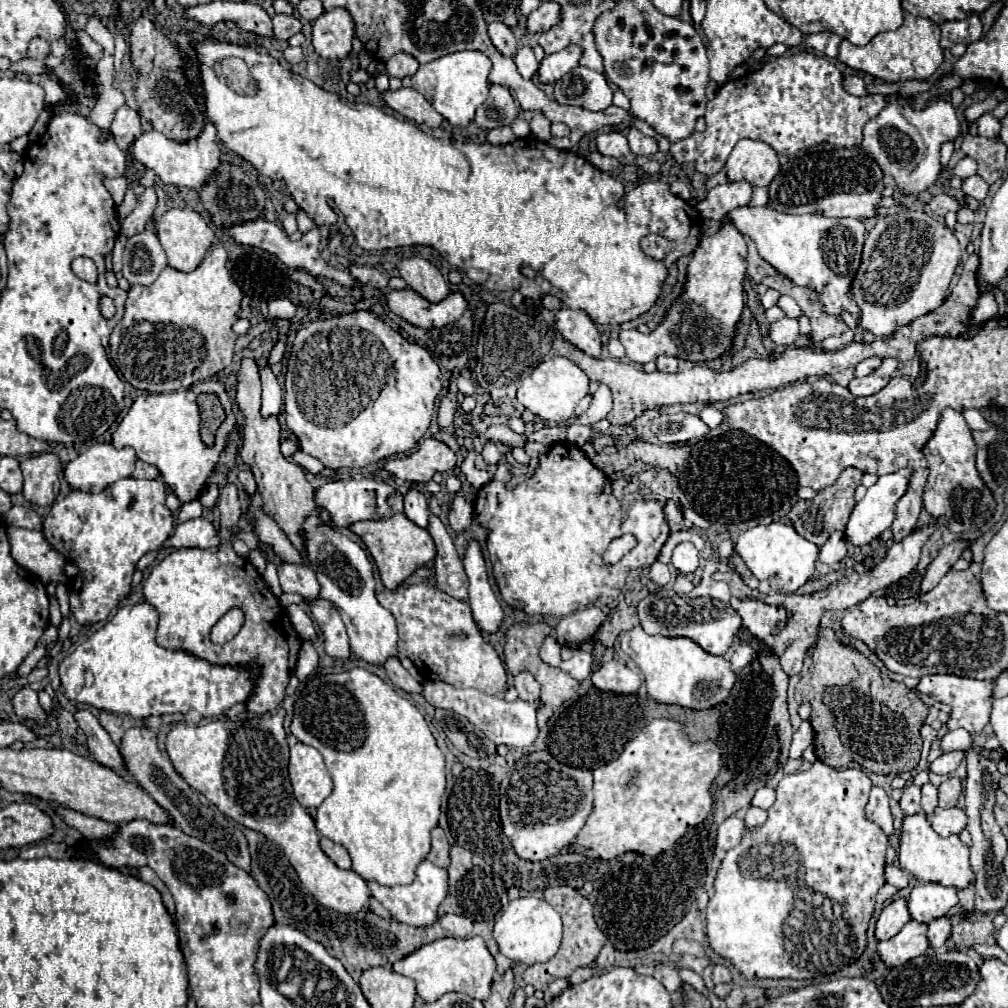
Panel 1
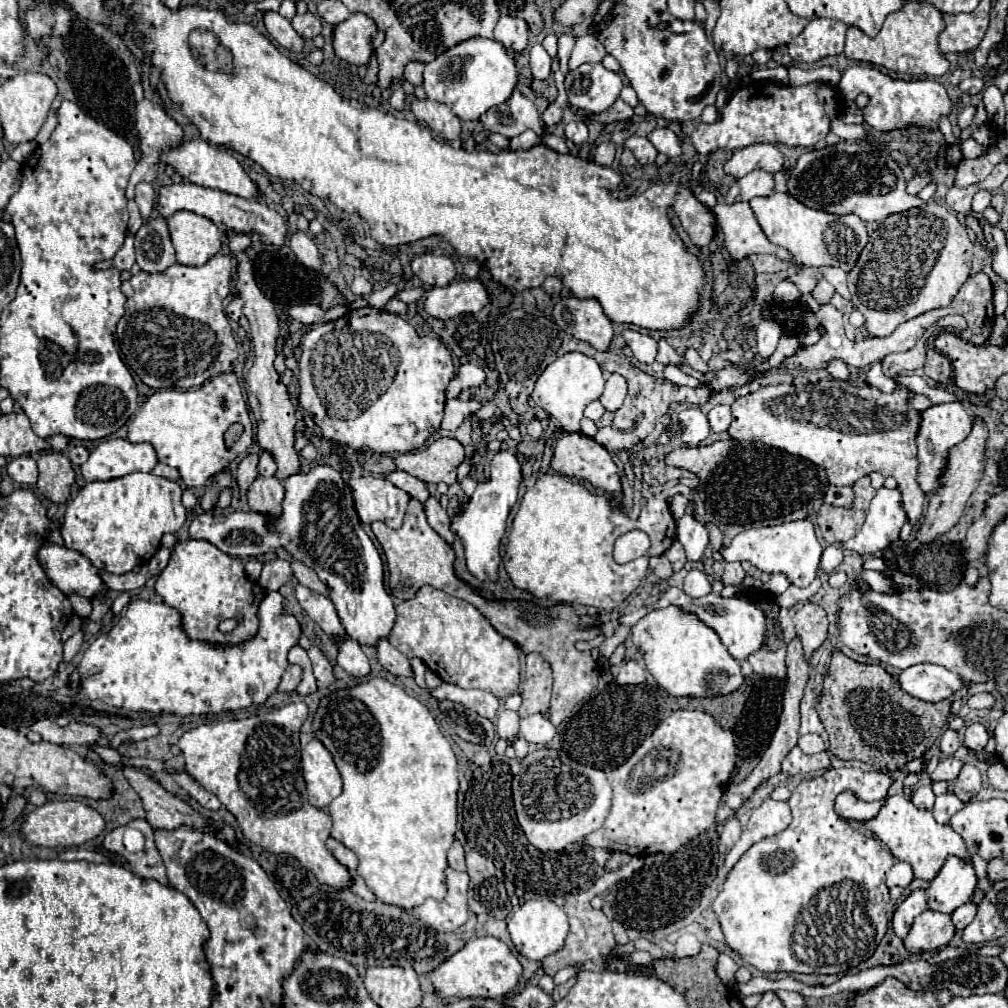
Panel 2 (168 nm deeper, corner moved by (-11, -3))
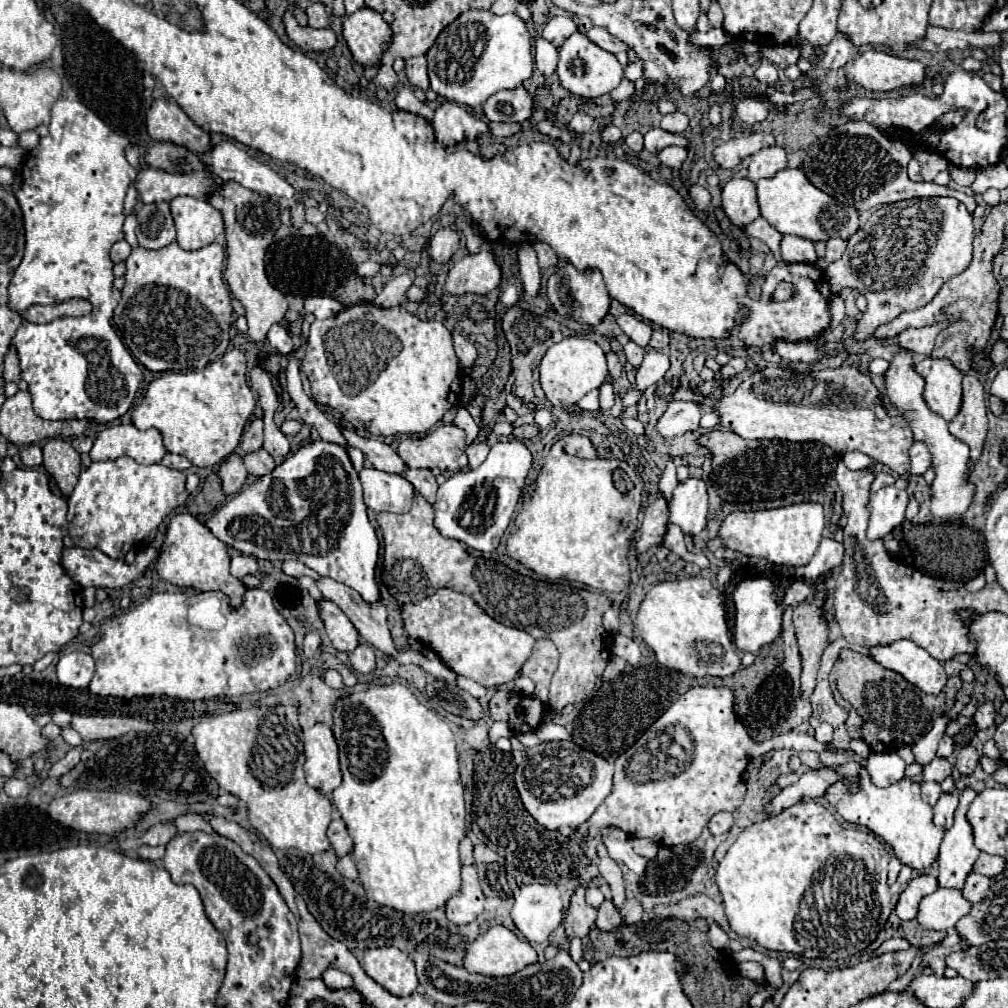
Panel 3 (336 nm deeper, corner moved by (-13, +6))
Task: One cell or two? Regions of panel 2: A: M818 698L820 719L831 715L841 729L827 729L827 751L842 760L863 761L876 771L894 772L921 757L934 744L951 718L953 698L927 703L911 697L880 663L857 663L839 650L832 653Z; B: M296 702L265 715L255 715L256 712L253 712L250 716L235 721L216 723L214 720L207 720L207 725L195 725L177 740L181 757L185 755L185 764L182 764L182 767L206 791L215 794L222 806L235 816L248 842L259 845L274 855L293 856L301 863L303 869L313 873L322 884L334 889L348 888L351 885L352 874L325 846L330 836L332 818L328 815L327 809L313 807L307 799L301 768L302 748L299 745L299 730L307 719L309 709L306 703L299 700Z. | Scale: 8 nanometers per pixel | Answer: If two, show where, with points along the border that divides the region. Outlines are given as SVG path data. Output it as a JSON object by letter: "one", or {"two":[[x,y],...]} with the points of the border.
{"A":"one","B":"one"}

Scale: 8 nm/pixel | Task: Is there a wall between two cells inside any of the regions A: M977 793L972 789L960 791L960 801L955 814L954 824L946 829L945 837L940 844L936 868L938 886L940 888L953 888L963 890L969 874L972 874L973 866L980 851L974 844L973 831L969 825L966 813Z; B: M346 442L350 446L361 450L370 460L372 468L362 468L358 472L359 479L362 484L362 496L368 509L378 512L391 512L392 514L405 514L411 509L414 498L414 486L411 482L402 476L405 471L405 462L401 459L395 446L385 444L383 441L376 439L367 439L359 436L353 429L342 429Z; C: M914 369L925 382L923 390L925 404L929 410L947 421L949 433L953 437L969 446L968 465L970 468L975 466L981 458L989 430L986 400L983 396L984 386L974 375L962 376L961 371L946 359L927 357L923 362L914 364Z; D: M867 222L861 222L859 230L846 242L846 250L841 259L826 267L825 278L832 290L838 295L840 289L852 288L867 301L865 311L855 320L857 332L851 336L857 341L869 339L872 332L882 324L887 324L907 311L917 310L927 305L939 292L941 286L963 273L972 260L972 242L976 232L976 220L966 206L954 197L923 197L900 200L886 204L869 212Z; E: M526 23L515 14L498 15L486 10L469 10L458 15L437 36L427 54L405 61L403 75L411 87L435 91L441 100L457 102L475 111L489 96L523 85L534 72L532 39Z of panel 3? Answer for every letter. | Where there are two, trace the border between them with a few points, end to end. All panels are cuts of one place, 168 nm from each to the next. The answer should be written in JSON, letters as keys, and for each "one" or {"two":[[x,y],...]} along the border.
{"A":"one","B":{"two":[[372,468],[375,467],[401,475]]},"C":{"two":[[964,376],[960,408],[949,423]]},"D":"one","E":{"two":[[424,54],[427,70],[430,86]]}}

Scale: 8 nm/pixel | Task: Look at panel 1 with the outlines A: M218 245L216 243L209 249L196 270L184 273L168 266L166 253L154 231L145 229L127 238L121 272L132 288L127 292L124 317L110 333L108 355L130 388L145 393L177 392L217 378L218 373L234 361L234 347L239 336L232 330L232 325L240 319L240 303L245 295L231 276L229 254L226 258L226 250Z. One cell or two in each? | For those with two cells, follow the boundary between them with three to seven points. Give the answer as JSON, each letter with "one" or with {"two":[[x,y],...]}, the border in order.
{"A":{"two":[[168,266],[150,285],[131,286]]}}

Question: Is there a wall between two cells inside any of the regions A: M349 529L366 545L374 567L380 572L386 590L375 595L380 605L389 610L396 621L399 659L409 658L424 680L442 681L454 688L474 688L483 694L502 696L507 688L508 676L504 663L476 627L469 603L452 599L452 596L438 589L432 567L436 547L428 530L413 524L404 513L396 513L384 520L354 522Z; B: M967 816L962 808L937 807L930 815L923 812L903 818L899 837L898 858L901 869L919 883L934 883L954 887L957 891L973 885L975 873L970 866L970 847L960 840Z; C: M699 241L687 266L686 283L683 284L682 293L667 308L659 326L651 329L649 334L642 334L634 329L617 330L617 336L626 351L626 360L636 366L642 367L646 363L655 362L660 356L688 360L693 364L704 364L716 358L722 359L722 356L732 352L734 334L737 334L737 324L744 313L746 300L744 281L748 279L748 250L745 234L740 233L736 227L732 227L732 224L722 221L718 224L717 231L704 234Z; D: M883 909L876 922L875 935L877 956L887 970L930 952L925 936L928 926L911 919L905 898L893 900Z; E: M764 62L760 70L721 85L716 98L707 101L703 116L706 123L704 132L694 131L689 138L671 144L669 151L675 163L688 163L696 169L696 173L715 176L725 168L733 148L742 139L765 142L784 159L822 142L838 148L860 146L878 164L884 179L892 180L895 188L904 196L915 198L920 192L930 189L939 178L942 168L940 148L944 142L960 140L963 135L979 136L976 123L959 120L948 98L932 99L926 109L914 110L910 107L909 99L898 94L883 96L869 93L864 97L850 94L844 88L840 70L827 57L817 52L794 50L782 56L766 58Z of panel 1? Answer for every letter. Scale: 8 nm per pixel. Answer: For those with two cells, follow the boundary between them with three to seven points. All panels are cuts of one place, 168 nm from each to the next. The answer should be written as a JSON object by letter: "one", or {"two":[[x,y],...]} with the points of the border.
{"A":{"two":[[431,564],[420,565],[396,587],[386,589]]},"B":{"two":[[927,815],[926,819],[929,825],[940,835],[958,835]]},"C":"one","D":{"two":[[911,919],[888,939],[877,941]]},"E":{"two":[[887,96],[883,108],[863,126],[860,145]]}}

